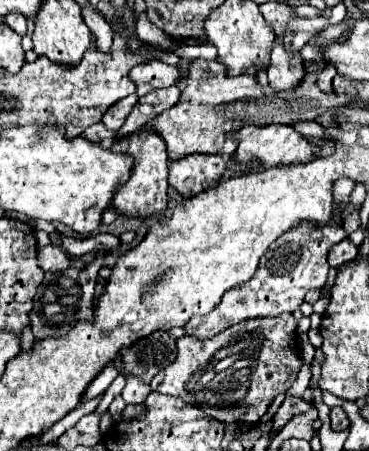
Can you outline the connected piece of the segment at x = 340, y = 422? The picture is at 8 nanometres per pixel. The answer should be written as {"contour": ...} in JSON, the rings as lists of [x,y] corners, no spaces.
{"contour":[[[341,406],[331,408],[331,428],[333,430],[343,430],[349,426],[349,418]]]}

